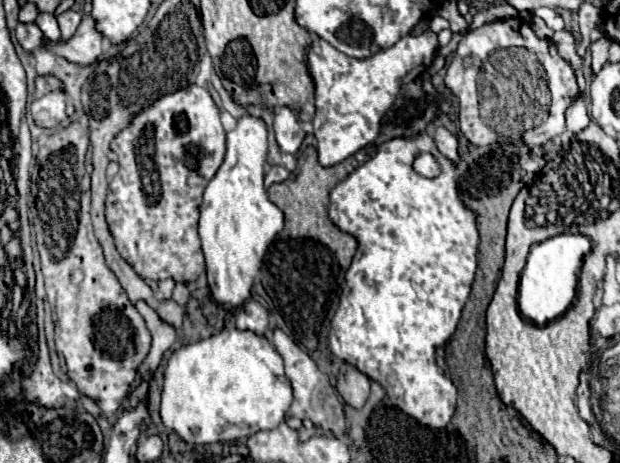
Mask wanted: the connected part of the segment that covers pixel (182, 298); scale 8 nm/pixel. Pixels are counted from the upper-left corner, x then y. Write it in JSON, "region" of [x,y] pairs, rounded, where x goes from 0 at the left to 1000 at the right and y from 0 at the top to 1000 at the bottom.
{"region":[[[284,611],[284,620],[281,620],[281,650],[300,667],[303,646],[306,646],[306,624],[300,616],[294,616],[294,611]]]}

